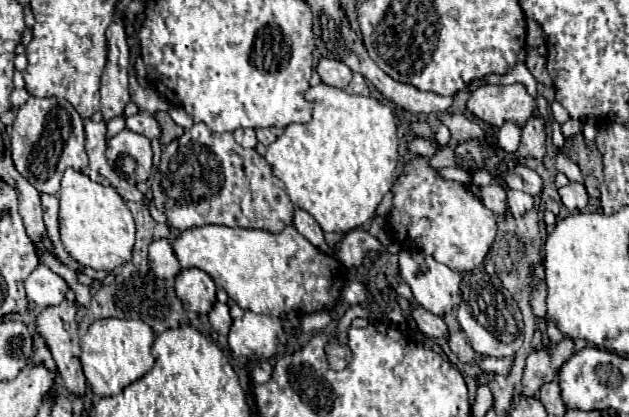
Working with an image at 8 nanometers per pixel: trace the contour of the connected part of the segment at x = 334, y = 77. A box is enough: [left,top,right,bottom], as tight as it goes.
[316,58,352,90]

